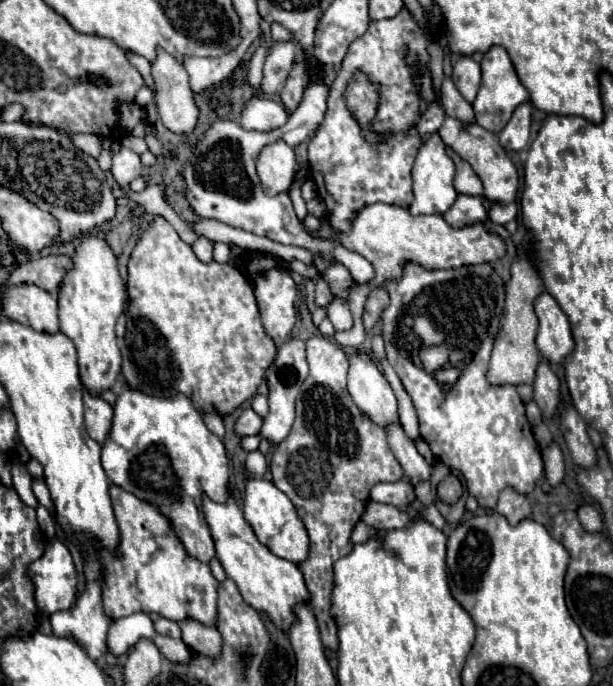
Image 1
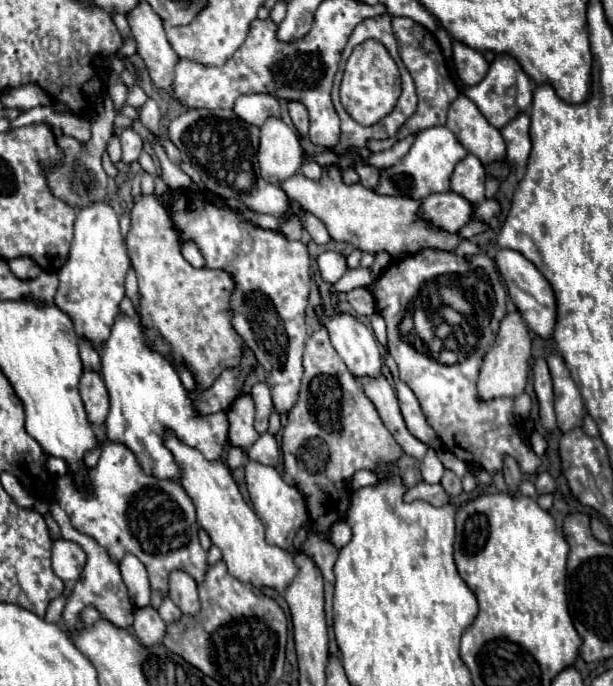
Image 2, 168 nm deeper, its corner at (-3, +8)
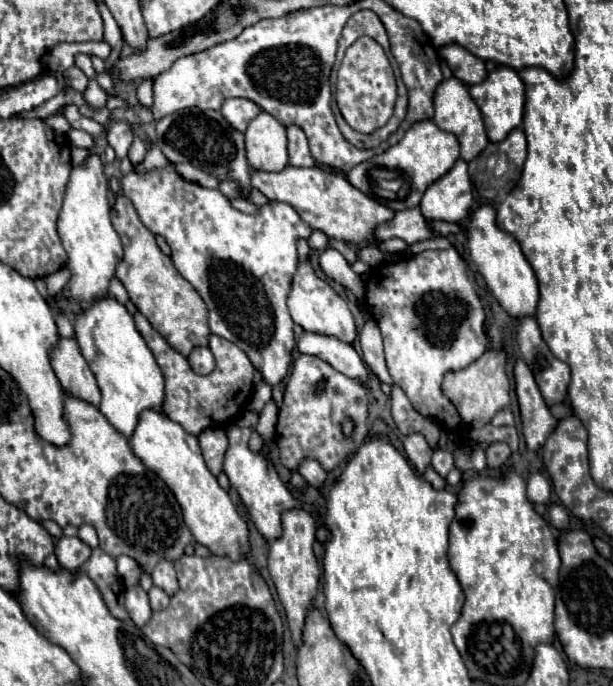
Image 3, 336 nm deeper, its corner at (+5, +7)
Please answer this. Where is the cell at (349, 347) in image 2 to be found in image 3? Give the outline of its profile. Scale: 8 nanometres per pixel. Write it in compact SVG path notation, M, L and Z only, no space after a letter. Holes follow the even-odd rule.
M301 239L297 243L297 249L299 249L299 265L297 265L297 271L293 275L291 291L287 297L287 307L289 307L293 321L297 325L301 325L305 331L315 331L321 335L333 335L345 343L353 343L357 337L357 327L355 327L353 315L347 307L347 301L325 279L321 279L315 273L313 265L309 263L309 251L311 249L309 249L305 239Z

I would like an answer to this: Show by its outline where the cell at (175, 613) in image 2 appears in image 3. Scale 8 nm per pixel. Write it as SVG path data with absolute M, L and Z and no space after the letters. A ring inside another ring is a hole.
M151 587L149 589L149 603L151 603L151 609L153 611L159 611L159 609L165 609L167 605L169 605L169 595L163 591L163 589L159 589L159 587Z

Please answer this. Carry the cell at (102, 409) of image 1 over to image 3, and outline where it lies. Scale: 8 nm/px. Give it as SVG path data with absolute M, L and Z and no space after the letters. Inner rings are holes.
M59 337L57 345L49 351L49 359L63 389L67 389L73 397L99 405L101 391L75 339Z

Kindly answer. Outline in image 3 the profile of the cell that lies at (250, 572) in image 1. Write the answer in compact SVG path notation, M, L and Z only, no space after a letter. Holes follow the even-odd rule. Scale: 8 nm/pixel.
M145 409L139 415L139 423L127 439L127 443L131 445L135 457L139 457L143 465L147 465L147 469L157 473L173 491L175 499L183 509L183 519L197 543L205 543L211 549L211 553L227 555L233 561L239 559L239 555L247 555L247 523L239 517L227 491L219 487L217 479L207 469L195 435L189 435L179 423L171 421L163 411Z

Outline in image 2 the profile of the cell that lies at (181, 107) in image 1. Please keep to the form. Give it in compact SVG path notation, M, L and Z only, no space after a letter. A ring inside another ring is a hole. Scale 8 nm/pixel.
M143 2L129 14L129 26L137 42L137 54L143 58L153 84L173 92L173 74L179 56L175 56L163 32L161 18Z

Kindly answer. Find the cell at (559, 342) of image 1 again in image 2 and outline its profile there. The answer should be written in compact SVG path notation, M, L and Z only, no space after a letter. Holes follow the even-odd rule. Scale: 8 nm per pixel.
M499 250L497 252L497 268L507 284L511 300L523 314L523 320L527 322L527 326L543 340L549 340L555 330L555 312L557 312L557 300L555 300L551 284L543 278L543 274L523 254L519 254L515 250Z

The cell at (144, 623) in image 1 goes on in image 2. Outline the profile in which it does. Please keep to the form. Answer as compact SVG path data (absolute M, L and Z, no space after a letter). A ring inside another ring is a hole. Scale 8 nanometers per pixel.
M127 554L121 564L121 576L123 576L123 582L129 590L129 598L131 598L131 604L135 608L143 608L143 604L149 604L149 596L151 596L151 588L149 588L149 580L147 580L147 572L145 572L145 566L133 556L133 554Z

